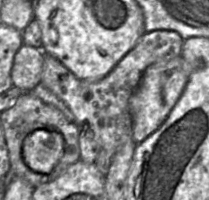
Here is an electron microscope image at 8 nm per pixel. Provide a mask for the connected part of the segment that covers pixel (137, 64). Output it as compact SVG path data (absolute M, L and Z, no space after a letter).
M176 31L145 32L135 46L98 81L85 81L76 77L55 57L45 54L41 84L62 100L75 116L79 125L87 125L101 148L117 152L124 144L133 141L133 120L130 98L137 89L145 70L152 64L169 60L181 54L184 39Z

